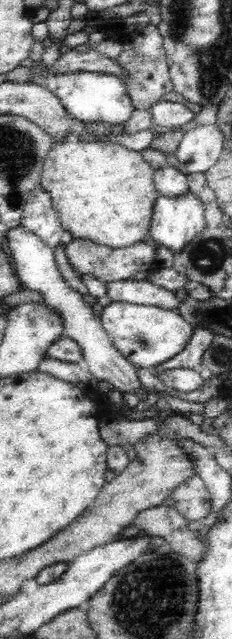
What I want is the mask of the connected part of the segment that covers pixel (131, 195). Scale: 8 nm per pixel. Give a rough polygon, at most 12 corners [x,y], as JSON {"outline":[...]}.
{"outline":[[53,144],[39,182],[74,238],[144,240],[158,192],[141,151]]}

